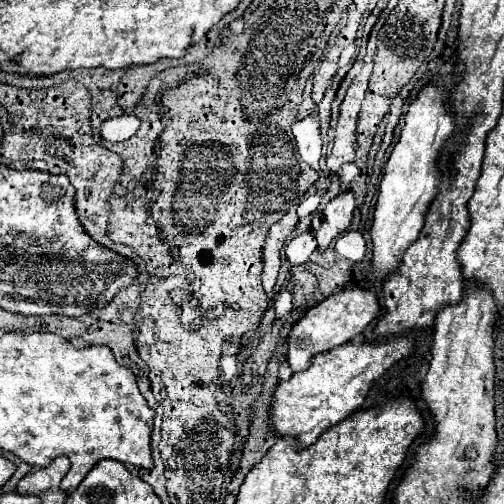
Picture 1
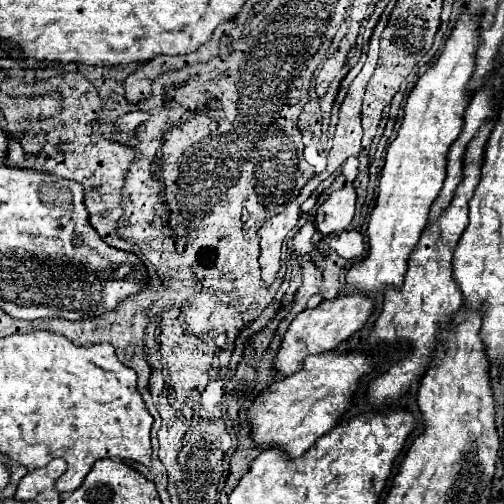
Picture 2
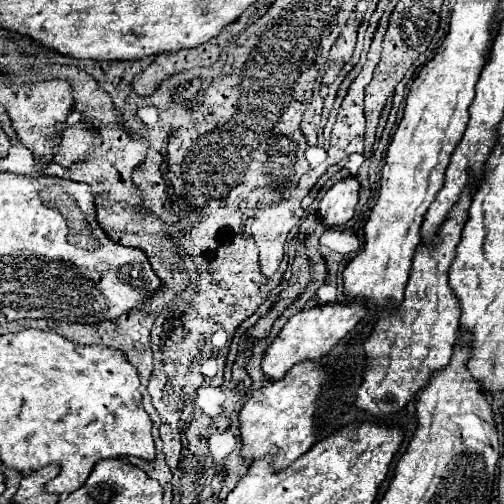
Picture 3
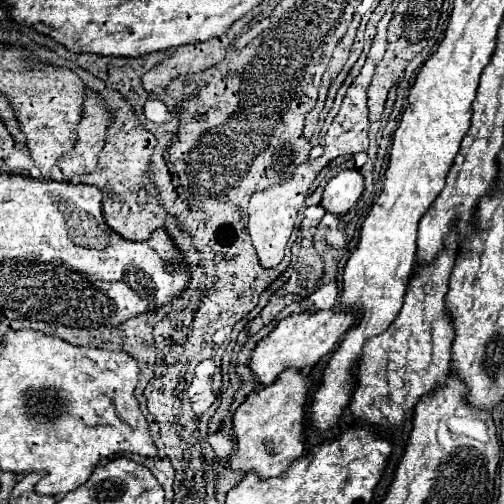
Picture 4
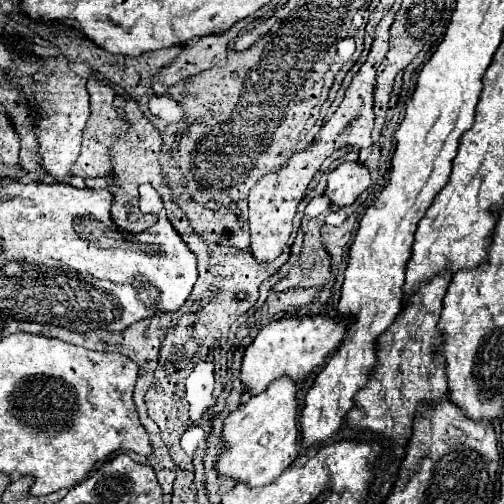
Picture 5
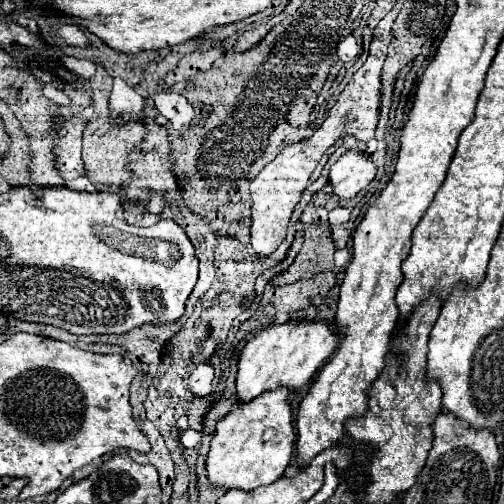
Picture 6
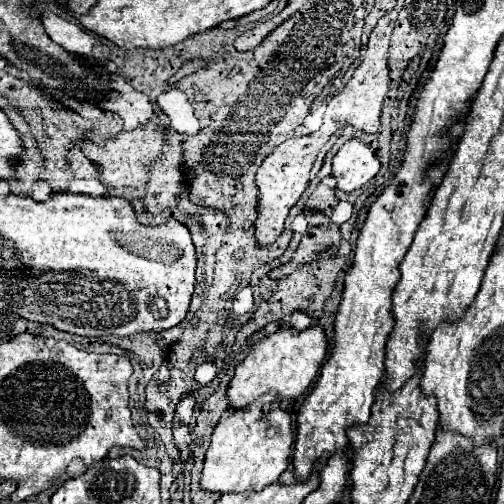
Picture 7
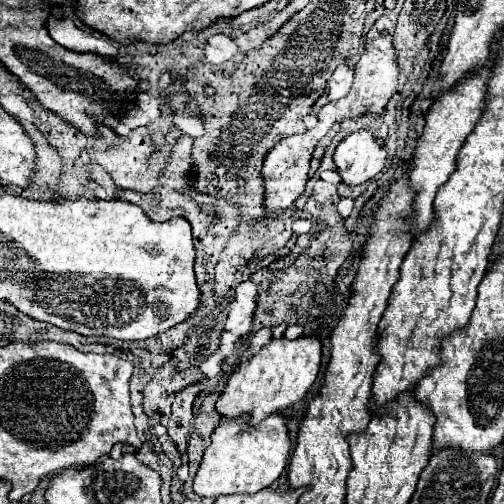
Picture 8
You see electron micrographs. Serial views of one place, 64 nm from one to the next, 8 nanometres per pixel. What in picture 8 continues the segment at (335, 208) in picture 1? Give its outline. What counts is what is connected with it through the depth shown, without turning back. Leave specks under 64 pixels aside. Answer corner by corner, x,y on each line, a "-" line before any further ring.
358,130
338,144
334,164
344,184
358,186
372,180
384,168
386,152
368,130

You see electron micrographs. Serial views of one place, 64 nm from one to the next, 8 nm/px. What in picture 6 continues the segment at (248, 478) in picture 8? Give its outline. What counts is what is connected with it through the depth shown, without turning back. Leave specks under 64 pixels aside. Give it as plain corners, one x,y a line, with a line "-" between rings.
278,386
276,390
268,390
254,400
236,406
218,422
206,462
212,484
254,490
258,486
272,484
284,474
296,446
292,406
288,396
290,390
286,386

